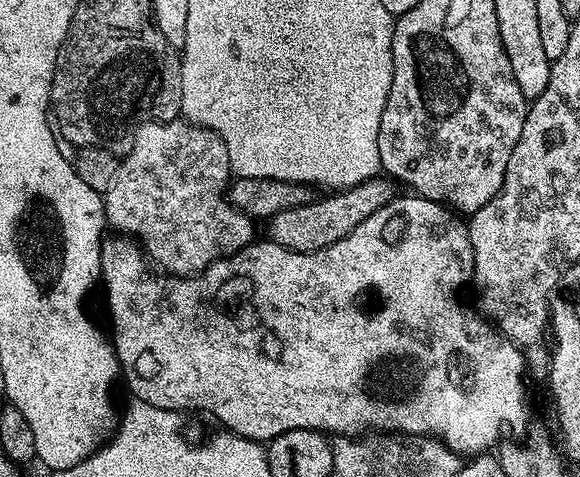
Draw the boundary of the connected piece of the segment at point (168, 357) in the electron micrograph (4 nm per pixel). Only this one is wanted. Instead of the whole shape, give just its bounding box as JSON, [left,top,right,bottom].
[100,194,528,458]

